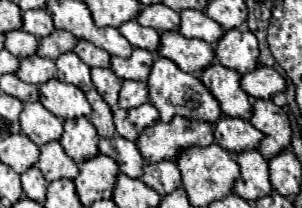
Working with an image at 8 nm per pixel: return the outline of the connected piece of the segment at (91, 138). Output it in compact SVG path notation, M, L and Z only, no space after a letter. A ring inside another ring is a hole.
M86 117L64 121L64 133L60 137L60 145L66 151L66 155L72 157L76 163L98 155L98 139L100 137L94 125Z

